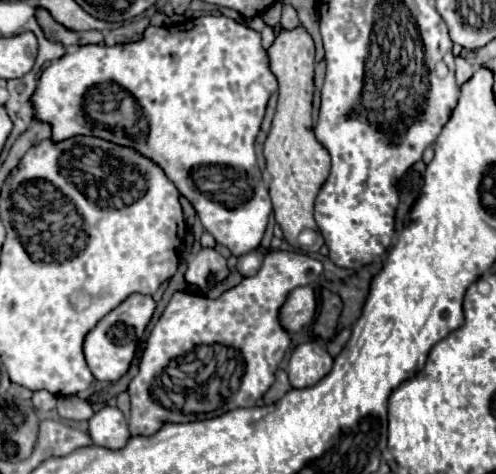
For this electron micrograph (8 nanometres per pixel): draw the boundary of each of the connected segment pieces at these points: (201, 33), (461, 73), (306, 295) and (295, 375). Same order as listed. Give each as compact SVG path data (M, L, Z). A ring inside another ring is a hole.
M201 16L201 18L189 20L181 26L161 26L161 28L149 26L145 30L143 40L139 40L139 42L117 44L117 46L87 44L87 46L79 46L75 52L67 52L63 58L55 60L49 68L43 70L39 86L33 96L33 106L35 106L37 118L43 122L49 122L53 126L53 134L51 134L53 140L65 140L69 136L89 134L89 136L101 136L105 140L113 140L117 144L137 148L137 152L141 152L143 156L149 156L153 162L157 162L165 170L165 174L177 186L177 190L193 204L205 230L213 234L217 244L227 246L231 250L231 254L239 258L239 256L259 248L261 238L267 228L269 214L271 214L271 198L269 198L267 186L261 178L261 172L257 168L257 156L255 156L253 146L255 146L255 138L260 131L263 116L265 116L267 100L275 90L277 90L277 78L269 68L267 50L261 46L261 34L251 30L245 24L237 24L235 20L231 20L227 16Z
M461 56L455 58L455 66L457 66L457 86L463 86L473 76L473 66Z
M299 286L289 294L287 302L281 308L281 324L289 332L297 332L315 318L315 310L317 310L315 290L311 286Z
M315 342L299 344L289 358L289 368L287 368L289 382L293 388L315 386L325 374L329 374L331 366L333 358L323 346Z

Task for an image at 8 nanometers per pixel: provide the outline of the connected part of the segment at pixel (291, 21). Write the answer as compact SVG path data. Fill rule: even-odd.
M283 6L283 16L281 16L281 26L285 30L293 30L299 26L299 18L297 18L297 12L293 6Z

